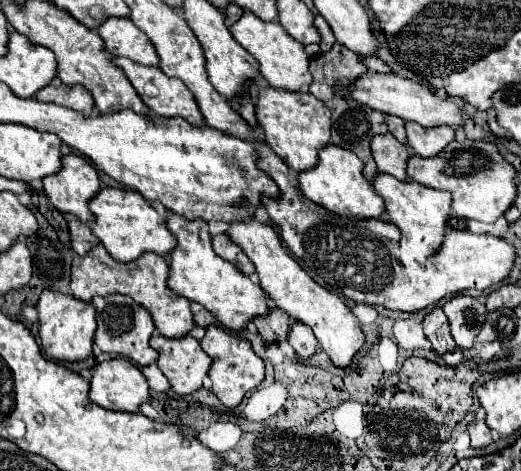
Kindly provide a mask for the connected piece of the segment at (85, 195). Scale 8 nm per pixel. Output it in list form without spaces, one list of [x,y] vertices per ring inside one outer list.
[[[68,153],[62,157],[62,169],[42,179],[42,187],[50,203],[60,213],[72,213],[80,221],[92,221],[88,199],[100,189],[96,169],[84,157]]]

